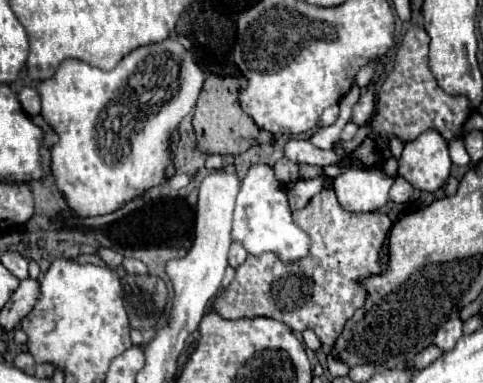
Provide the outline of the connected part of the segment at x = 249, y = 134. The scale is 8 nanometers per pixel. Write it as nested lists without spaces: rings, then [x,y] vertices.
[[[211,74],[205,80],[193,116],[193,128],[197,134],[199,150],[209,154],[221,154],[221,156],[239,156],[247,152],[251,146],[255,146],[255,144],[243,144],[243,140],[253,140],[257,144],[271,144],[275,140],[271,132],[261,130],[259,126],[255,126],[253,118],[247,118],[247,114],[243,114],[239,106],[239,94],[243,92],[243,88],[247,88],[245,78],[219,78]]]

